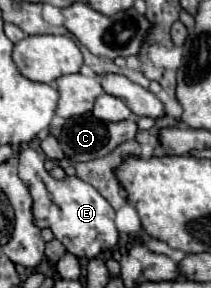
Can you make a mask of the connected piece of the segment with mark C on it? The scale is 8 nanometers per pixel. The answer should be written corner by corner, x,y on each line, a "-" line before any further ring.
80,115
66,121
66,127
60,135
60,145
64,155
74,161
92,161
106,157
124,141
132,141
136,135
136,123
132,119
106,123
94,115

